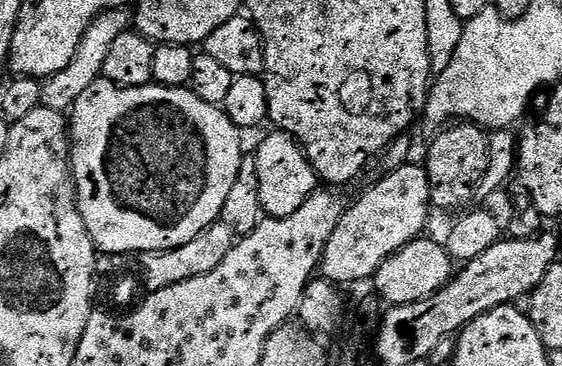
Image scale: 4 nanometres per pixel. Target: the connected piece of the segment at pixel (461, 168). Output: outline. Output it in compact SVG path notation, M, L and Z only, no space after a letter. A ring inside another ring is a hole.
M471 122L453 123L431 137L432 145L428 148L426 167L428 181L432 187L430 198L433 209L463 209L463 204L472 195L477 195L477 185L488 169L488 137L489 133L485 129Z

